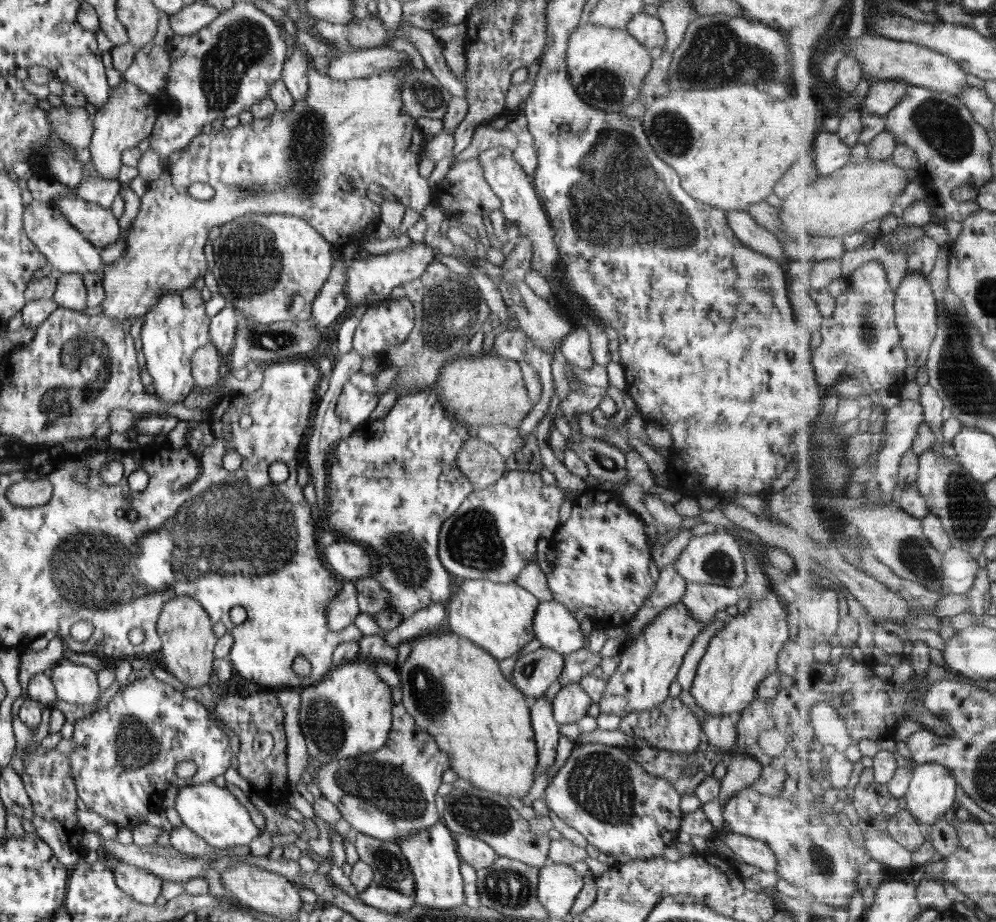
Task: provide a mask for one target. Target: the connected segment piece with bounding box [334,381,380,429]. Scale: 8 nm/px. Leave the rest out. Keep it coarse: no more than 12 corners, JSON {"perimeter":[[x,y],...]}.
{"perimeter":[[348,381],[334,413],[355,429],[368,420],[380,396]]}

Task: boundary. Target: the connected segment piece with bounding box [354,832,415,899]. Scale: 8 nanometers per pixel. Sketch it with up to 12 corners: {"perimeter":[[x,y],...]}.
{"perimeter":[[359,832],[354,846],[375,884],[415,898],[398,842]]}

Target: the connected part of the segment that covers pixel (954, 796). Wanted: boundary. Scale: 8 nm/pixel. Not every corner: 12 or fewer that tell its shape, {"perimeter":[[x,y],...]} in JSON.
{"perimeter":[[916,767],[906,797],[923,827],[934,826],[959,801],[955,770]]}

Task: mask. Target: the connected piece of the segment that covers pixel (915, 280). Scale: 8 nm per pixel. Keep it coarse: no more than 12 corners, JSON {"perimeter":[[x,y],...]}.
{"perimeter":[[930,274],[898,288],[897,321],[911,365],[926,369],[940,328]]}

